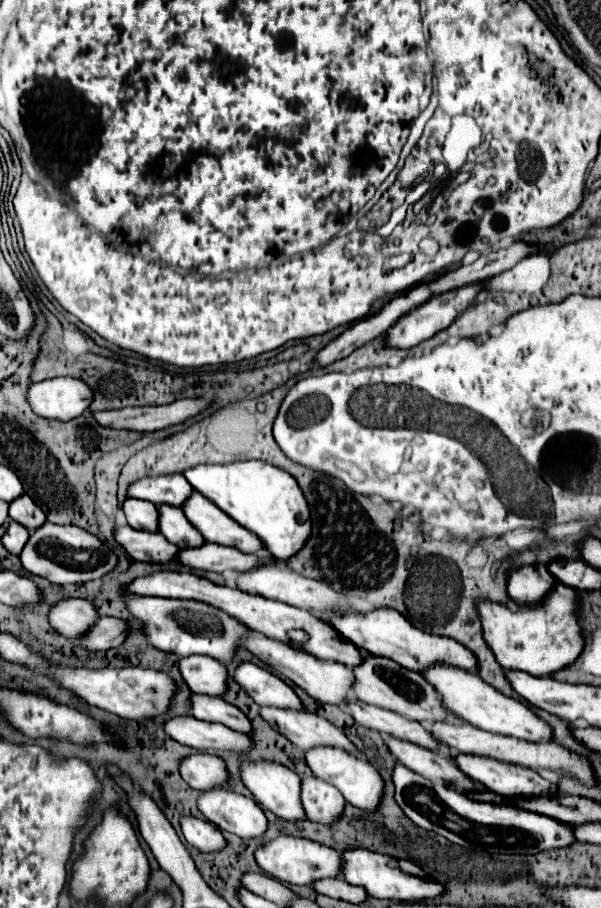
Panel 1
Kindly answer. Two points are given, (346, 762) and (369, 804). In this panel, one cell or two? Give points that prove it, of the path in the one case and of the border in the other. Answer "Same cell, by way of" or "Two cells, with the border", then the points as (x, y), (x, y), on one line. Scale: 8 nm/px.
Same cell, by way of (359, 784)

